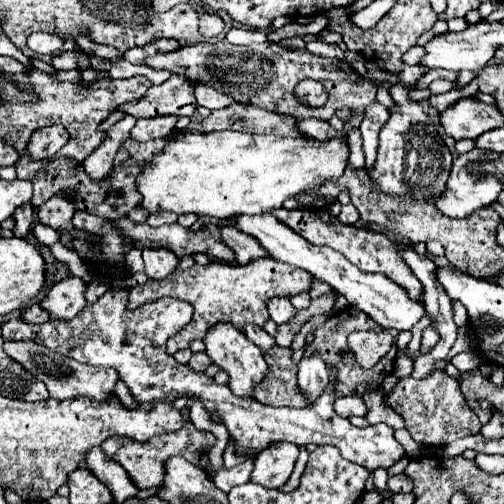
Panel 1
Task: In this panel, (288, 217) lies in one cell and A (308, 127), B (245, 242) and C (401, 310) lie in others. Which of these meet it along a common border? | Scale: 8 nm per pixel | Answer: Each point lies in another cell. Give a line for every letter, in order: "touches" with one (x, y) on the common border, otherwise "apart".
A: apart
B: apart
C: touches (348, 260)

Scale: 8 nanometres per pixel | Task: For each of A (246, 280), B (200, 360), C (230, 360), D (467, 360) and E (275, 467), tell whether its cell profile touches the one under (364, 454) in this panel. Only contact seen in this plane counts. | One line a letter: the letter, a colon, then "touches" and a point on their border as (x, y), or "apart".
A: touches (160, 299)
B: touches (194, 370)
C: touches (236, 394)
D: apart
E: touches (275, 442)

